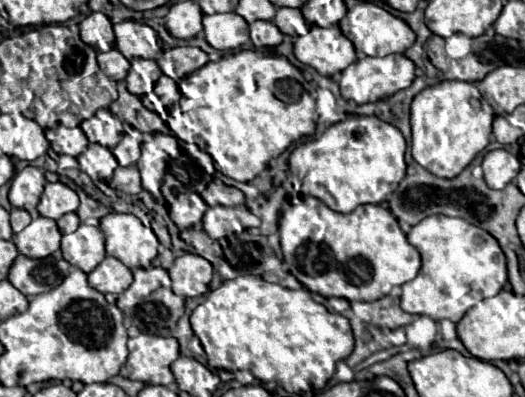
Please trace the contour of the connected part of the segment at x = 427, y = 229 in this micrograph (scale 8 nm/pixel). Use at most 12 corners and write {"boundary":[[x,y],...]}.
{"boundary":[[426,217],[400,307],[458,323],[508,279],[488,231]]}

